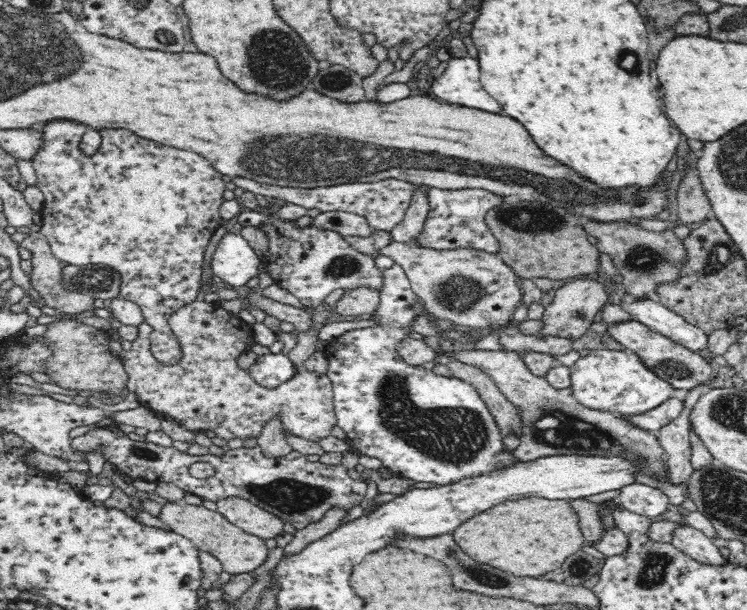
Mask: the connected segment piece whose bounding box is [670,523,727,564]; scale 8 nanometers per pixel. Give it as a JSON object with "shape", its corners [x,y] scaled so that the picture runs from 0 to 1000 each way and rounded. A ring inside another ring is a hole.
{"shape":[[[906,859],[901,870],[900,892],[906,902],[925,911],[929,918],[945,925],[968,925],[973,921],[964,908],[963,898],[953,890],[952,882],[937,869],[918,859]]]}

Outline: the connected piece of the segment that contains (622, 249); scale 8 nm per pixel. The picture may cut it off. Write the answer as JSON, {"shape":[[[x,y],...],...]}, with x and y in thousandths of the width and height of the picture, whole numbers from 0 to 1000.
{"shape":[[[784,364],[779,374],[794,392],[802,413],[817,418],[823,441],[833,452],[831,461],[839,477],[839,487],[876,489],[881,466],[898,462],[910,452],[906,434],[917,426],[918,408],[897,375],[884,380],[865,379],[841,364],[819,364],[819,367]]]}

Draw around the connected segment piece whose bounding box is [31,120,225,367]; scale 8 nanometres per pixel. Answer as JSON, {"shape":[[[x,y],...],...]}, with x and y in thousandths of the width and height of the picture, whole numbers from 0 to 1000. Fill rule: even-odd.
{"shape":[[[91,197],[62,200],[59,210],[56,210],[54,243],[51,243],[51,249],[46,252],[46,259],[41,262],[46,282],[48,284],[48,305],[56,313],[60,325],[55,344],[56,369],[52,370],[52,379],[62,387],[62,393],[76,426],[98,436],[139,433],[161,448],[165,459],[162,487],[182,497],[190,507],[194,528],[203,536],[203,544],[201,544],[201,579],[218,598],[224,602],[233,600],[241,593],[245,585],[245,577],[242,575],[237,551],[230,544],[226,533],[222,533],[222,525],[225,525],[225,518],[230,515],[230,510],[241,502],[246,502],[249,495],[257,495],[265,489],[265,472],[268,472],[272,448],[273,413],[276,413],[276,403],[278,403],[286,377],[299,362],[292,346],[295,334],[299,331],[297,318],[300,318],[301,300],[297,295],[299,285],[292,285],[281,272],[278,262],[273,262],[270,256],[265,256],[260,249],[241,252],[244,246],[236,246],[236,243],[222,243],[222,239],[220,243],[212,243],[212,239],[206,239],[206,233],[201,233],[195,226],[187,226],[179,216],[166,213],[166,210],[161,210],[161,213],[158,210],[131,213],[135,225],[134,239],[131,239],[131,246],[126,246],[126,252],[115,252],[107,241],[107,231],[110,230],[110,223],[115,220],[115,213],[118,213],[115,203],[96,200],[96,197],[94,200]]]}

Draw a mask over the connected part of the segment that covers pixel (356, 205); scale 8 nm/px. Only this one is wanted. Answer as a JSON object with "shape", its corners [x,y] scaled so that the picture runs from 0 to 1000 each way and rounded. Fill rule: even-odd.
{"shape":[[[313,289],[309,297],[316,307],[324,311],[332,311],[351,321],[361,321],[361,325],[372,325],[407,338],[407,341],[426,341],[431,348],[436,344],[461,344],[463,348],[474,348],[487,354],[497,374],[506,377],[518,377],[523,380],[525,374],[535,364],[548,339],[549,328],[558,313],[554,302],[544,302],[544,298],[533,298],[533,295],[511,295],[511,298],[499,300],[466,300],[450,305],[435,305],[419,310],[395,310],[391,307],[376,307],[363,302],[343,298],[336,292],[324,292],[324,289]]]}

